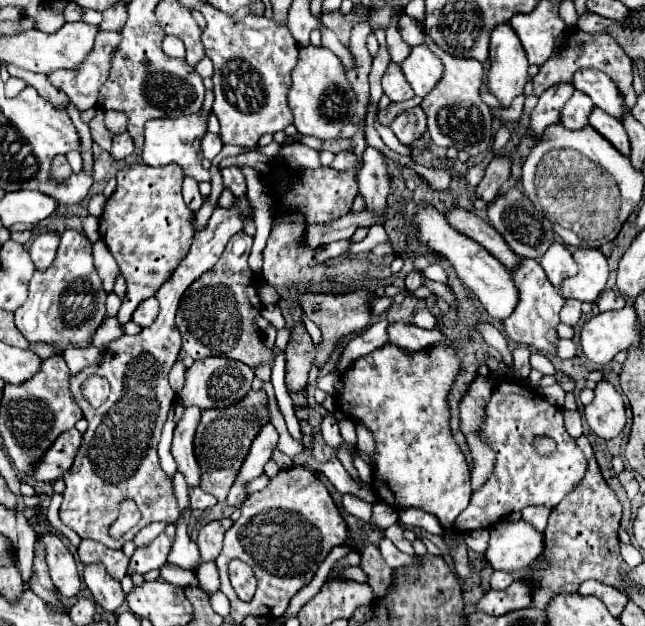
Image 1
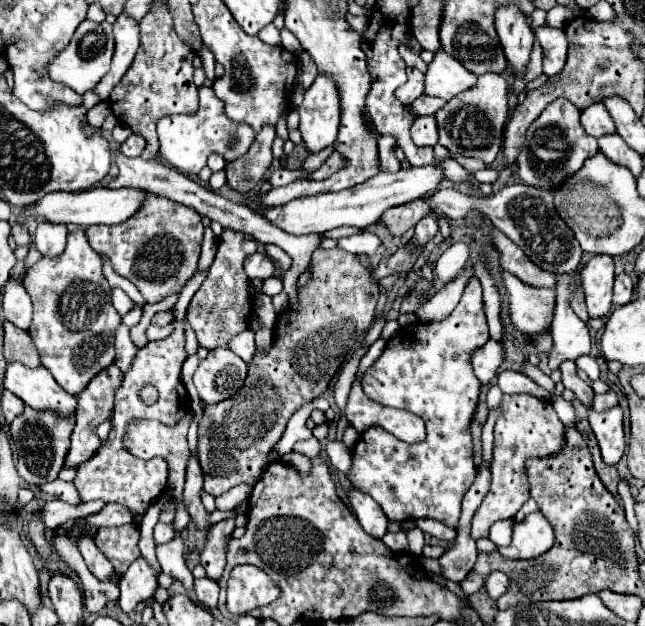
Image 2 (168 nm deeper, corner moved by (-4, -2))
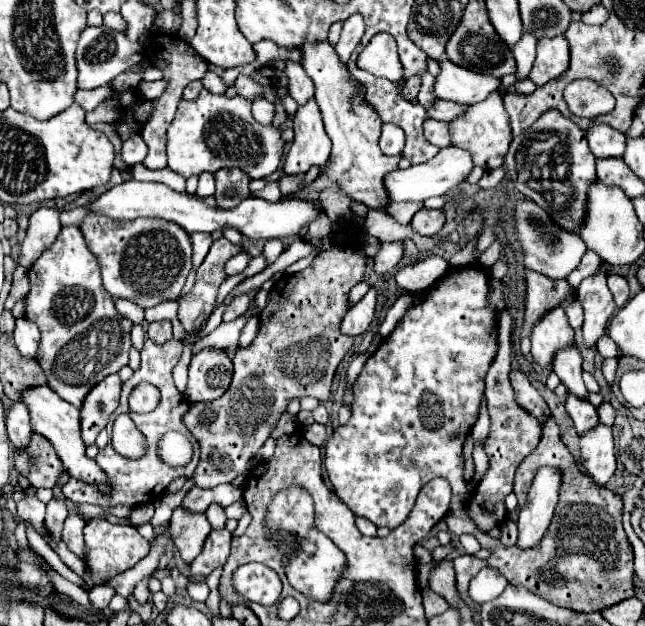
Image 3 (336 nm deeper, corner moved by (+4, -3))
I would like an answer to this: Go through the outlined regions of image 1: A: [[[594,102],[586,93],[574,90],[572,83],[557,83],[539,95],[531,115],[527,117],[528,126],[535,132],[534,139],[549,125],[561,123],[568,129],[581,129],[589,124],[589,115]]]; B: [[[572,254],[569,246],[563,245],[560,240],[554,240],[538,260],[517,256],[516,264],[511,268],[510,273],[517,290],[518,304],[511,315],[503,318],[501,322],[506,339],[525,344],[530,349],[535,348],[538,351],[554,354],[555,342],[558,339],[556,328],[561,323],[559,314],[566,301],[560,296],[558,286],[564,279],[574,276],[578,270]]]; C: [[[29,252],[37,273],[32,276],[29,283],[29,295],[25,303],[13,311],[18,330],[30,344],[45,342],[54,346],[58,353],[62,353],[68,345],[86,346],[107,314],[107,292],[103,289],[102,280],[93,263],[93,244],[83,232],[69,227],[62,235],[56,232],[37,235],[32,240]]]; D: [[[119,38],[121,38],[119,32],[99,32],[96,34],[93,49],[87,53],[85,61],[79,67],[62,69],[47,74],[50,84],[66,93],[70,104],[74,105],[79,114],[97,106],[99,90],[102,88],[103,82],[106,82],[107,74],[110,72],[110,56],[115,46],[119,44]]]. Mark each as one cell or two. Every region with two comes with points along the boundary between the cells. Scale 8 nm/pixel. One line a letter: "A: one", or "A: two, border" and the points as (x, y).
A: two, border (575, 90), (558, 113), (558, 120), (560, 122)
B: two, border (538, 260), (547, 278), (557, 287)
C: two, border (61, 235), (52, 263), (46, 270), (37, 273)
D: one

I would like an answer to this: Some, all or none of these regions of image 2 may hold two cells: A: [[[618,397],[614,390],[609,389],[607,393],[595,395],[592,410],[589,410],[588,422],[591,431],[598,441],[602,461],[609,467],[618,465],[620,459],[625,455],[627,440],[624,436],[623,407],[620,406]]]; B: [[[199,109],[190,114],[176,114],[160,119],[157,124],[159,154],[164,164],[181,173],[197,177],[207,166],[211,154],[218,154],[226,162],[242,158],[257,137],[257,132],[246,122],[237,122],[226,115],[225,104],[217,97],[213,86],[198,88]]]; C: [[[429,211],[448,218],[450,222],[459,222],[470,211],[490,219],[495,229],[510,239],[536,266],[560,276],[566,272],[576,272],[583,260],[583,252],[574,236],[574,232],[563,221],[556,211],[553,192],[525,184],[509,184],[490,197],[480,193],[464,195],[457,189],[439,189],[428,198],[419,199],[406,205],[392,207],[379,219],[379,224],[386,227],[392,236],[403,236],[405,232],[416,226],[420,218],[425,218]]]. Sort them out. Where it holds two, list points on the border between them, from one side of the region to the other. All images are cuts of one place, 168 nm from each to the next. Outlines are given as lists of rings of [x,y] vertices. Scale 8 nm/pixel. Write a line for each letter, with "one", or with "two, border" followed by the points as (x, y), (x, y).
A: two, border (617, 403), (606, 410), (592, 410)
B: one
C: one

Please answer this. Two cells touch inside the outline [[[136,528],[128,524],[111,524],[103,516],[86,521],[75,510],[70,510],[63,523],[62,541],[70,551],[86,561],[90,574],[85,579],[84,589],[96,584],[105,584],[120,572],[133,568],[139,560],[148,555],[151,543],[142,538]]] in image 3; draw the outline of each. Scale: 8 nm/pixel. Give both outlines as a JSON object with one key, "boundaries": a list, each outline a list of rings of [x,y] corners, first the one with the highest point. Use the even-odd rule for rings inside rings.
{"boundaries":[[[[70,510],[69,515],[63,523],[62,541],[76,556],[85,560],[86,543],[84,540],[83,530],[85,528],[86,520],[79,516],[75,510]]],[[[103,516],[87,520],[83,534],[87,552],[85,561],[90,574],[85,579],[84,589],[96,584],[105,584],[120,572],[133,568],[139,560],[148,555],[151,543],[142,538],[136,528],[128,524],[111,524]]]]}

